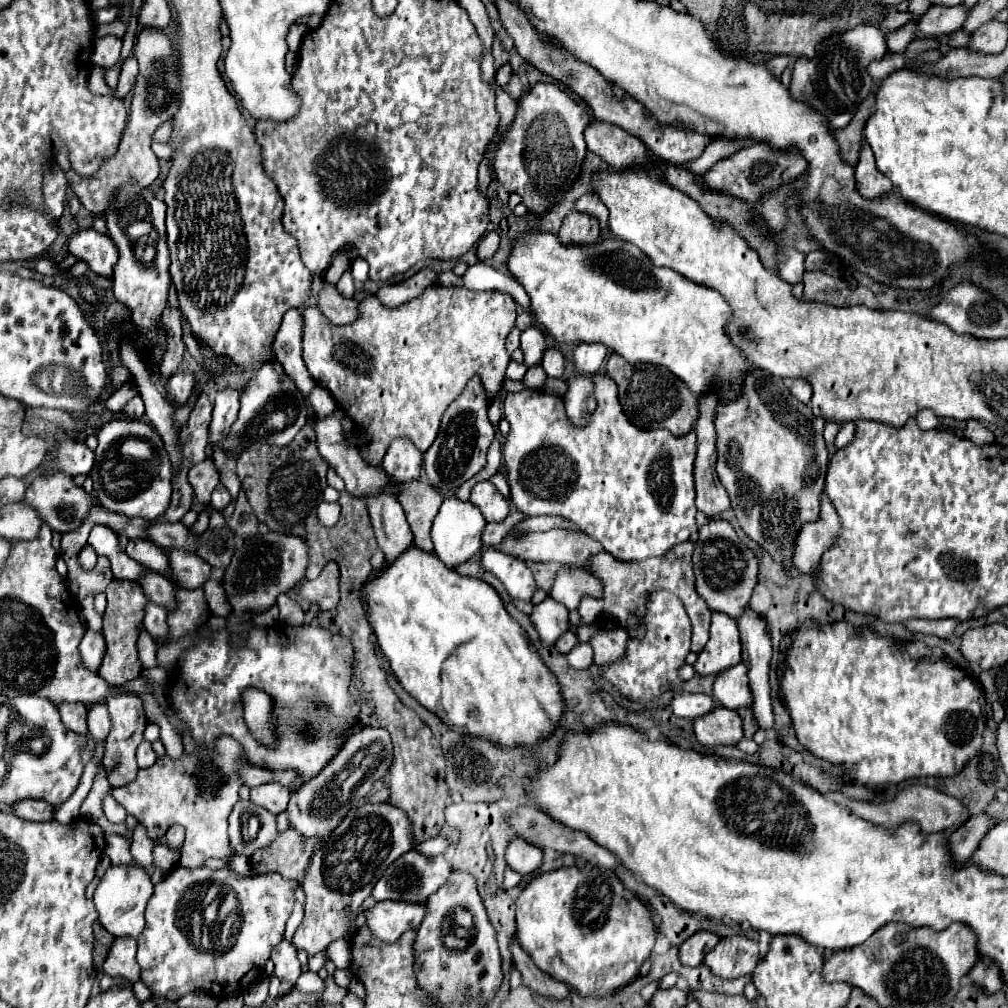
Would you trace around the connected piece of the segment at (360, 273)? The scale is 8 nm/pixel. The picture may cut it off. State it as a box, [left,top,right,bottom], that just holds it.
[352,259,368,281]

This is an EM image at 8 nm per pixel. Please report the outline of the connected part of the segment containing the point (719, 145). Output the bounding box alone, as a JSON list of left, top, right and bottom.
[688,137,756,175]

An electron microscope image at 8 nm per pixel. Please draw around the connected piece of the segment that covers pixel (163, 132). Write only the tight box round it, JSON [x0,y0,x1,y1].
[154,121,174,143]

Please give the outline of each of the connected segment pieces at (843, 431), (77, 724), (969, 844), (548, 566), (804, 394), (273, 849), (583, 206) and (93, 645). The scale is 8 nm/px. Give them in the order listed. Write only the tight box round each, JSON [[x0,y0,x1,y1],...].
[[834,423,854,449],[58,703,88,735],[948,813,992,865],[532,563,560,595],[784,379,812,403],[250,825,318,881],[576,193,608,229],[80,633,104,673]]

